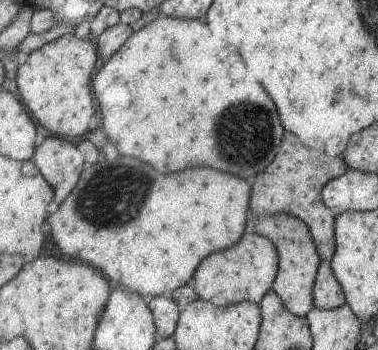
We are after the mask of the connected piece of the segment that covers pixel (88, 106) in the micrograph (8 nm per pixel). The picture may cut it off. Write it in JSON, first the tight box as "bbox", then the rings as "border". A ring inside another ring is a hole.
{"bbox":[16,34,99,141],"border":[[[70,34],[35,51],[30,55],[29,60],[19,67],[16,77],[17,87],[22,99],[28,104],[30,112],[34,114],[34,118],[39,124],[42,124],[42,127],[58,136],[68,136],[73,141],[78,141],[86,135],[90,122],[96,114],[94,78],[92,79],[94,74],[92,72],[96,70],[96,64],[98,64],[98,52],[99,49],[87,38],[80,40],[78,36]]]}

